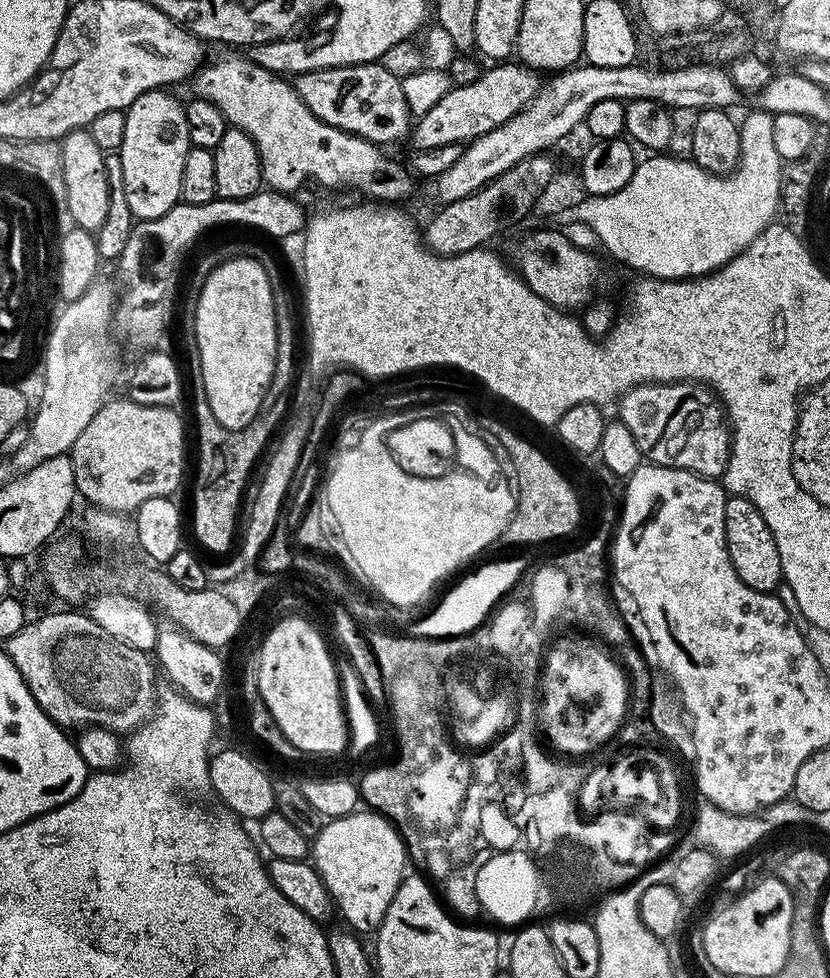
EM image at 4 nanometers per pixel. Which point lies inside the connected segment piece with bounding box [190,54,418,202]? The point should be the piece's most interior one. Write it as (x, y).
(294, 146)

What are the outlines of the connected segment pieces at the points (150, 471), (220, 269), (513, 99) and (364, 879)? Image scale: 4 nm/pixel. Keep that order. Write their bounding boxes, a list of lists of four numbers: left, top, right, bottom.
[[70,398,184,514],[194,254,276,428],[410,62,542,151],[310,810,406,934]]

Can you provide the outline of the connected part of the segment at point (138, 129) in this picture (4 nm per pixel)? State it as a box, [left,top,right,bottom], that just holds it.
[119,90,190,221]

